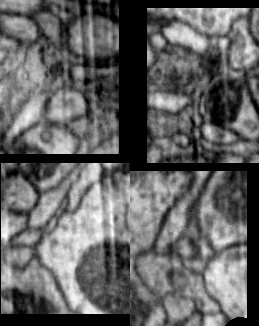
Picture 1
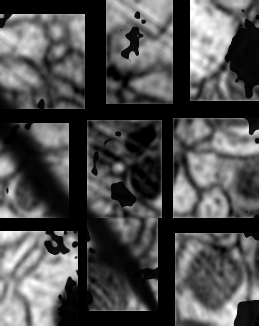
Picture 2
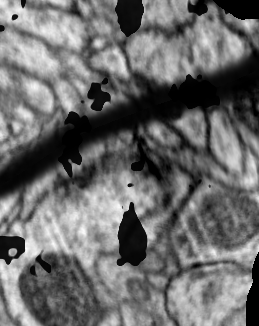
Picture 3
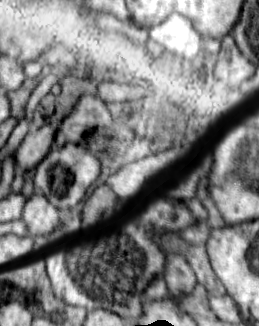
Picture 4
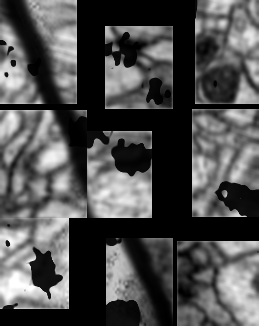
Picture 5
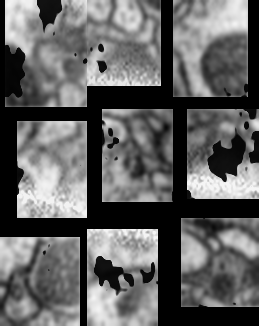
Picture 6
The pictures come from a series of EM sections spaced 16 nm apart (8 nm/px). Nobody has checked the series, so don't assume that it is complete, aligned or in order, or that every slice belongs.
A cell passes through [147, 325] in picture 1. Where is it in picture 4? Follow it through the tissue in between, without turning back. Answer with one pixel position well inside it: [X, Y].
[160, 291]

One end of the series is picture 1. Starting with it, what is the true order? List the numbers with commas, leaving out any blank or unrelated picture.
1, 3, 6, 5, 2, 4

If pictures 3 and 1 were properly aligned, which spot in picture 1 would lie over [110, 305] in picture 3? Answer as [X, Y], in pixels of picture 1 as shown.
[155, 303]

